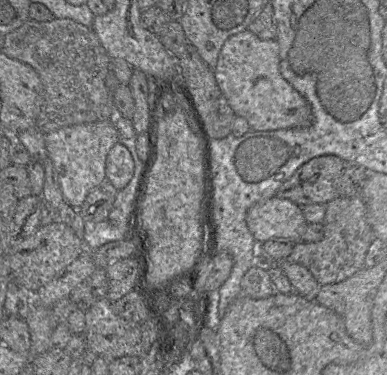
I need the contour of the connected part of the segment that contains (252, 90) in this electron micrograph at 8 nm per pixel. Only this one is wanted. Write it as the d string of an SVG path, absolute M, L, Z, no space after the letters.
M248 29L228 38L213 69L215 80L235 115L244 117L251 130L308 128L313 124L309 102L288 83L279 68L276 40L261 40Z

